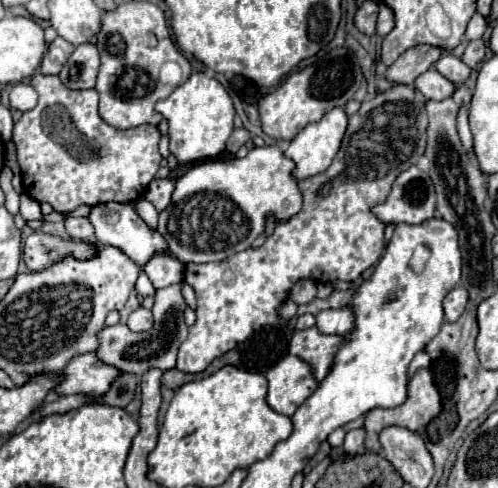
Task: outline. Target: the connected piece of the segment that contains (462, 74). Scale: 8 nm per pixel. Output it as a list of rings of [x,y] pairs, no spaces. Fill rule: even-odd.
[[[444,53],[434,65],[432,65],[434,71],[438,71],[440,75],[444,75],[446,79],[450,79],[454,85],[460,85],[468,79],[470,75],[470,67],[466,67],[462,63],[462,59],[454,57],[452,53]]]

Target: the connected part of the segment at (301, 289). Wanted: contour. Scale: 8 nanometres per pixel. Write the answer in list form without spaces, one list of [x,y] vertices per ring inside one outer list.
[[[302,279],[302,281],[298,281],[298,285],[294,285],[294,289],[290,289],[290,299],[298,301],[298,305],[304,305],[316,297],[316,291],[318,291],[318,287],[314,281]]]

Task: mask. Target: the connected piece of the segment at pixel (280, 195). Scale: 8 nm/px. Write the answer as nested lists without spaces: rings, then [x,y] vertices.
[[[278,145],[254,147],[254,149],[250,149],[250,151],[248,151],[248,155],[246,155],[246,157],[242,157],[242,159],[234,157],[234,159],[212,159],[212,161],[196,163],[190,171],[186,171],[180,179],[176,179],[176,189],[174,189],[174,193],[172,193],[172,201],[170,201],[170,205],[168,205],[164,211],[160,211],[160,219],[158,219],[158,233],[166,239],[170,253],[172,253],[178,261],[182,261],[182,263],[208,263],[208,261],[222,261],[222,259],[226,259],[226,257],[230,257],[230,255],[234,255],[234,253],[238,253],[238,251],[242,251],[242,249],[248,249],[248,247],[252,245],[252,241],[254,241],[254,239],[264,231],[266,217],[268,217],[270,213],[274,213],[278,221],[286,221],[288,217],[292,217],[294,213],[298,213],[298,209],[302,207],[302,195],[298,193],[298,183],[296,183],[296,179],[290,175],[290,173],[292,173],[292,169],[294,169],[294,161],[286,159]]]

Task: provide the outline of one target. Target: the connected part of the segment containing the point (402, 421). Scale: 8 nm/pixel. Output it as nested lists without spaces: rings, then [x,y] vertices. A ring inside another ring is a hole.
[[[418,369],[412,377],[412,381],[408,383],[408,399],[398,405],[398,407],[392,407],[392,409],[372,409],[366,413],[366,423],[364,423],[364,429],[366,429],[366,451],[374,451],[378,453],[382,447],[380,447],[380,431],[386,429],[386,427],[406,427],[410,431],[420,431],[422,427],[426,427],[436,415],[440,413],[440,395],[438,395],[438,389],[434,387],[432,383],[432,375],[428,369]]]

